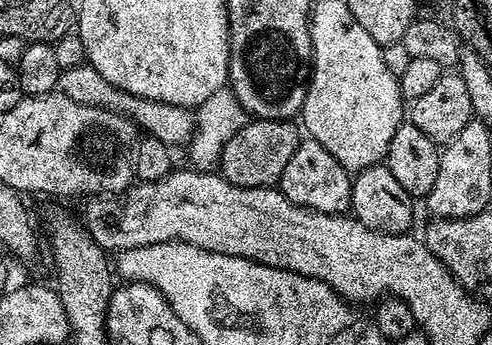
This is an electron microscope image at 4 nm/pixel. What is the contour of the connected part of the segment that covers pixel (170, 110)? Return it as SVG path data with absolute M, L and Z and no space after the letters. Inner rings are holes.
M82 64L63 68L58 75L57 92L81 104L92 105L93 107L108 108L120 115L124 115L137 128L146 129L145 134L151 138L164 141L169 147L176 145L185 146L189 144L194 135L195 114L187 107L168 105L164 102L152 101L148 98L136 97L118 86L112 85L105 80L100 73L97 73L94 66Z

